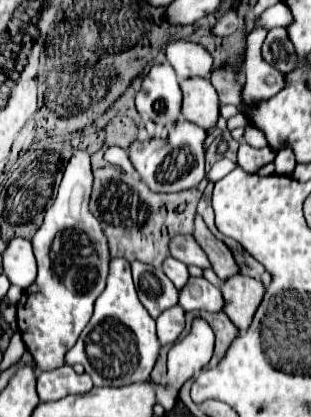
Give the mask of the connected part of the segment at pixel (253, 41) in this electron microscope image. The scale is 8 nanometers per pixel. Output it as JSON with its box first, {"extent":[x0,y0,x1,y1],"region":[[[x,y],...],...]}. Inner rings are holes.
{"extent":[242,30,284,104],"region":[[[252,30],[246,38],[246,62],[244,62],[244,90],[242,104],[254,104],[258,100],[272,98],[284,88],[284,74],[266,64],[260,56],[260,46],[266,38],[266,30]]]}

